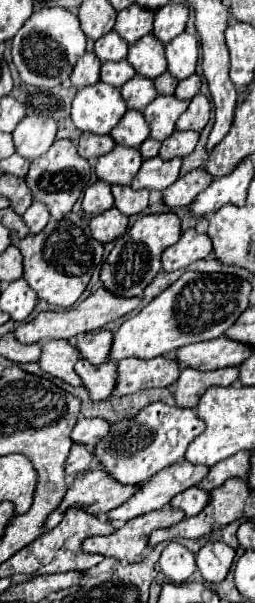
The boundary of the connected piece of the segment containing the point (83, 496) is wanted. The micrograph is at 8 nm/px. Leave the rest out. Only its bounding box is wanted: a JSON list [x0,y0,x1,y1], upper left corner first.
[45,469,141,529]

